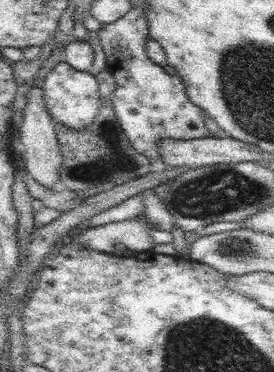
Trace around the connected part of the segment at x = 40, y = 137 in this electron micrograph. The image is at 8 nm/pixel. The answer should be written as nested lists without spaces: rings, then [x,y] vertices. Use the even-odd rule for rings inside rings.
[[[31,87],[26,94],[27,105],[23,110],[23,122],[20,125],[19,140],[22,144],[23,165],[29,176],[51,190],[61,189],[59,184],[59,169],[62,165],[62,152],[56,135],[57,122],[45,108],[44,90],[41,87]]]

